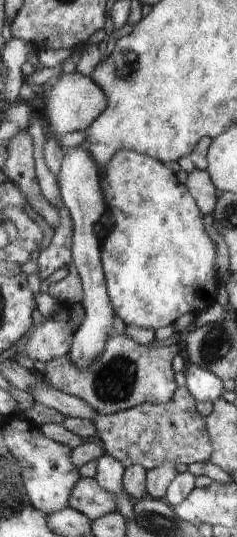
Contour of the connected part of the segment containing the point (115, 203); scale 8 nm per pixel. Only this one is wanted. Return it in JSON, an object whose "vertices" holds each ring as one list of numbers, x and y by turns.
{"vertices":[[133,151,115,152,110,162,99,173,100,186,104,200,107,203,107,215,111,216,112,226,106,229,106,234,103,240,100,241,103,247,103,268,105,274,105,281,108,283,110,302,113,304,115,313,122,318,126,325,132,325,136,328,151,328,155,331,161,327,167,327,183,314,193,313,199,315,209,305,217,302,219,277,217,270,215,270,215,256,217,245,213,244,211,238,205,231,203,226,203,215,199,206,196,204,191,192,188,191,186,183,179,183,177,174,171,170,168,164,154,160,152,157,143,157,139,153]]}

